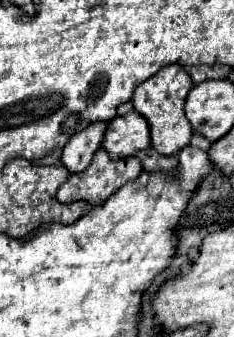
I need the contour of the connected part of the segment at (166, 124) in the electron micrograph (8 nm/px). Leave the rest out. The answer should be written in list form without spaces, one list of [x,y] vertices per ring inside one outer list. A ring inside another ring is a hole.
[[[168,65],[168,67],[160,69],[160,73],[152,75],[148,81],[144,81],[136,87],[132,103],[134,103],[134,109],[142,117],[146,117],[146,121],[150,125],[150,141],[158,153],[176,155],[180,149],[184,149],[190,143],[192,125],[184,115],[184,101],[186,101],[188,91],[192,89],[192,85],[194,83],[188,77],[188,73],[184,71],[184,67]]]

